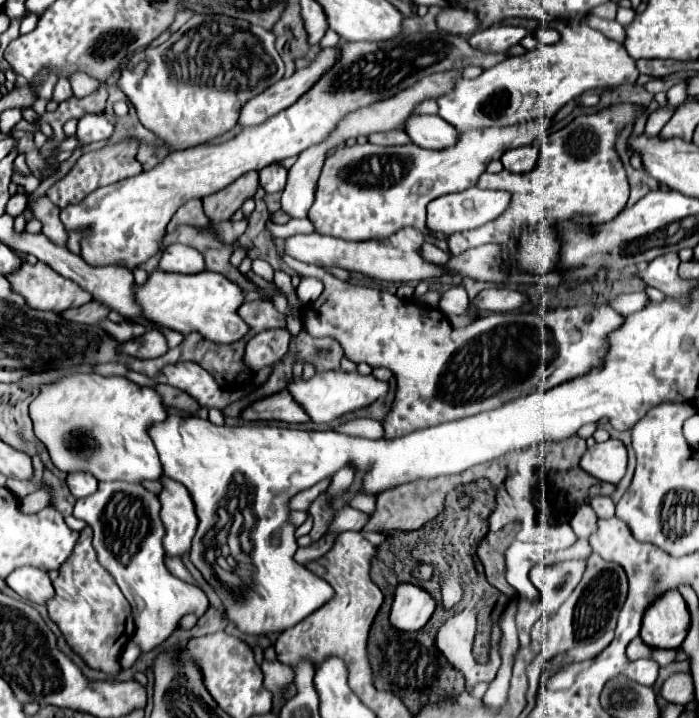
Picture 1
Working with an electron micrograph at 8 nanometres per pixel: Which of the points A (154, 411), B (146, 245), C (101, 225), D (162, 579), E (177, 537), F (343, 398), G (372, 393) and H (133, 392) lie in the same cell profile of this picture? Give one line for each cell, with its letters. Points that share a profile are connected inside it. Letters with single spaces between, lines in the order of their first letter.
A H
B C
D
E
F G

